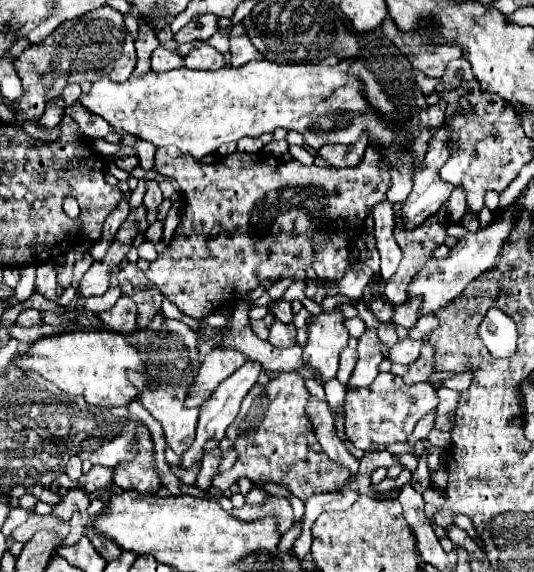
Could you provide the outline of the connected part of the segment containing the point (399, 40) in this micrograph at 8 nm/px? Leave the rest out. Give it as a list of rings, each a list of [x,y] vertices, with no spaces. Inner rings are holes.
[[[389,17],[383,20],[381,29],[385,36],[411,60],[411,64],[417,70],[421,70],[425,76],[431,78],[441,78],[447,62],[463,56],[463,50],[459,46],[449,44],[429,46],[417,32],[400,31]]]

